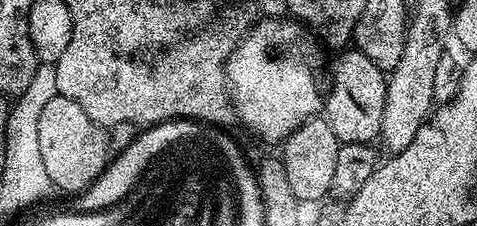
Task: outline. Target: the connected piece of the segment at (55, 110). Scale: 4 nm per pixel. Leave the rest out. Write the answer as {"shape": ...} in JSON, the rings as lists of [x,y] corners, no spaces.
{"shape":[[[56,94],[41,110],[38,141],[41,146],[41,159],[45,162],[52,185],[63,192],[80,194],[106,170],[112,155],[108,140],[108,129],[102,128],[73,98]]]}

